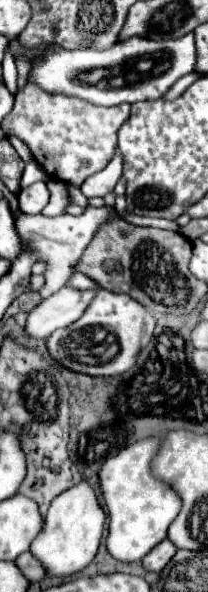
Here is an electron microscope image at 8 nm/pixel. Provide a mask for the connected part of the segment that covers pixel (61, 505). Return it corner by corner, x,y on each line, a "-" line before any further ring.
82,480
70,490
62,492
50,504
44,520
44,532
36,536
30,552
46,566
46,572
50,576
70,576
86,568
100,546
106,522
106,514
98,502
94,488
86,480

